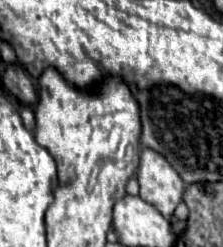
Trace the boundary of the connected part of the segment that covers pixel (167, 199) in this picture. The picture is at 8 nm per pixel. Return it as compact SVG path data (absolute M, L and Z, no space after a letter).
M143 147L137 179L141 187L139 197L157 207L165 217L171 219L185 191L185 183L173 169L173 165L161 153Z

